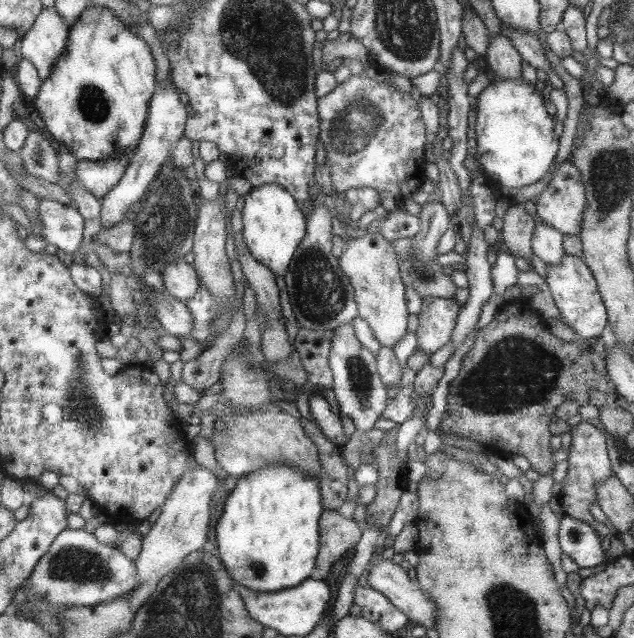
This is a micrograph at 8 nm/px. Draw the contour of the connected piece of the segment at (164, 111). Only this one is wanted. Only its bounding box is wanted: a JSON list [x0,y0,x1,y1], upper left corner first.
[101,72,190,229]

